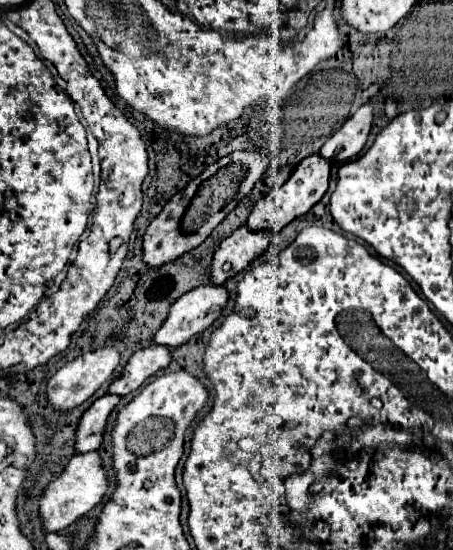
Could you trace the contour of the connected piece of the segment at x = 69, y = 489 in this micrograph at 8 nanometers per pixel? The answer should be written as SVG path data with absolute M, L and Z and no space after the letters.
M94 450L86 454L76 454L68 462L64 474L60 474L54 482L50 482L40 498L40 516L44 520L46 532L60 532L80 516L88 514L94 506L102 502L108 488L110 488L110 478L102 466L100 452Z

